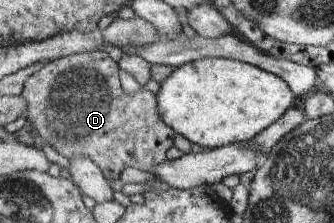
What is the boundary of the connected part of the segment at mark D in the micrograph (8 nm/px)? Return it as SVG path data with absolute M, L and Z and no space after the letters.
M105 50L71 55L52 62L46 62L45 67L33 73L24 84L24 92L22 95L27 101L28 108L26 109L25 118L30 121L29 128L33 131L37 130L43 140L49 142L59 154L66 156L68 159L71 157L79 157L79 153L91 157L97 165L101 166L107 178L119 179L121 171L127 169L127 167L146 171L147 169L151 169L151 165L161 165L163 161L167 159L167 151L173 147L173 141L175 141L175 137L177 137L178 133L174 129L171 129L171 126L168 126L162 117L159 117L157 94L153 94L151 91L147 91L147 89L141 89L139 93L127 93L126 89L122 88L120 73L118 61L115 61Z

